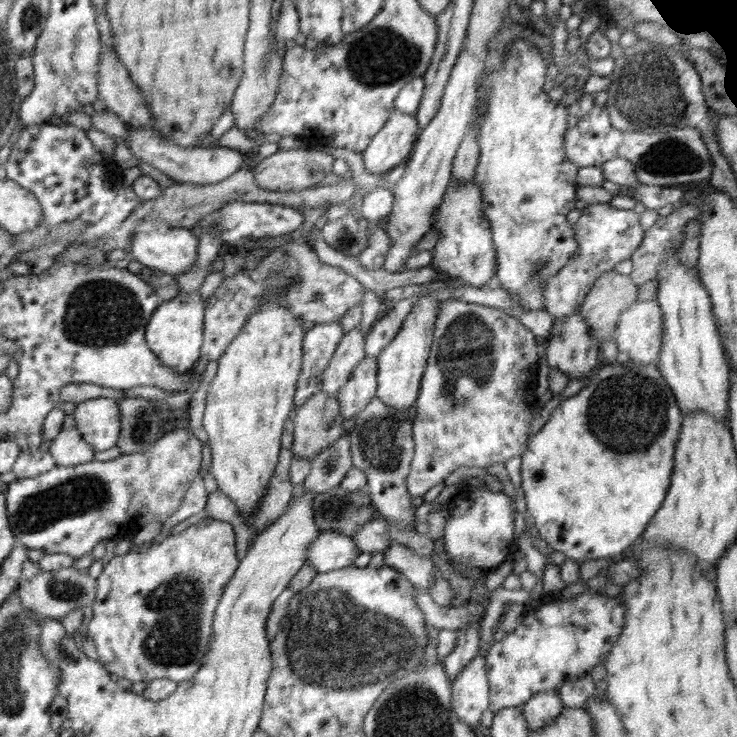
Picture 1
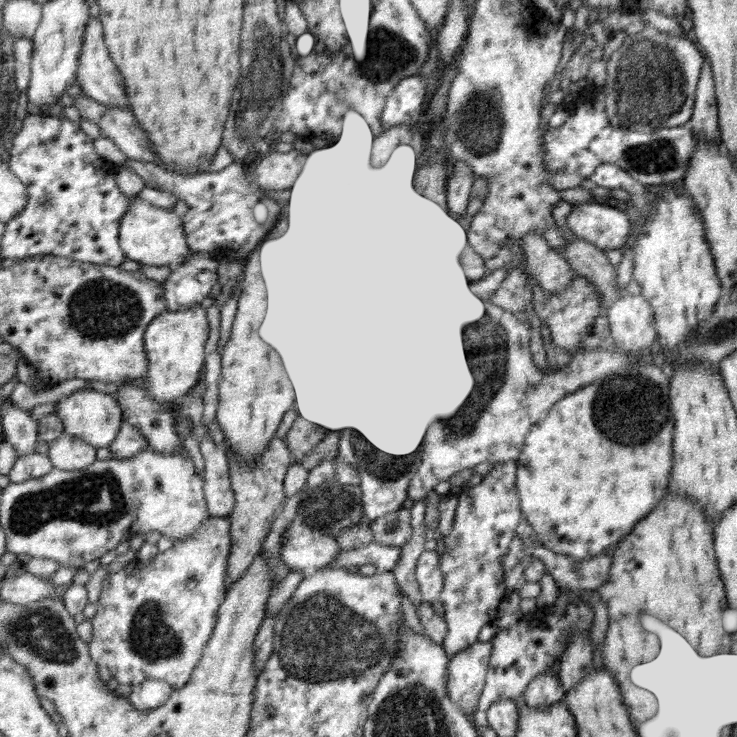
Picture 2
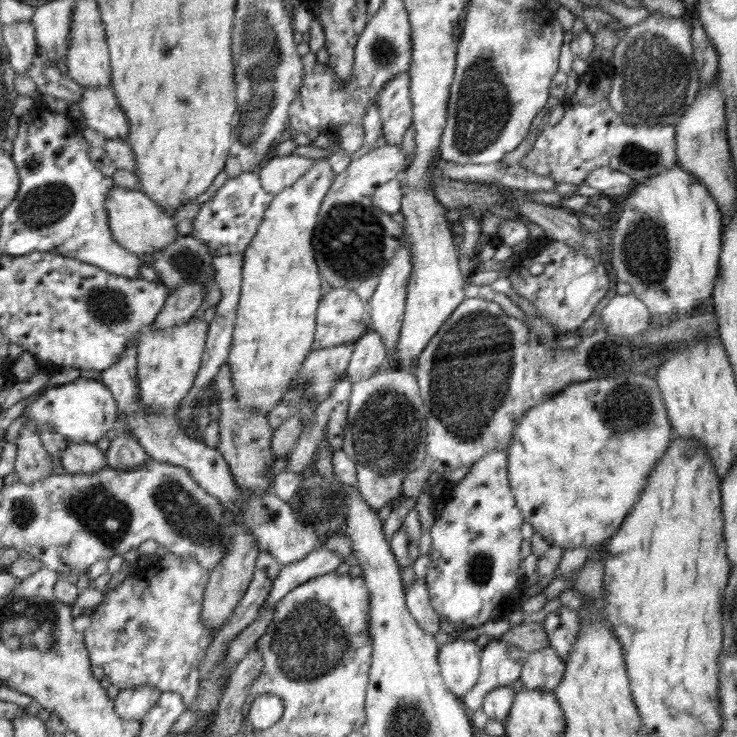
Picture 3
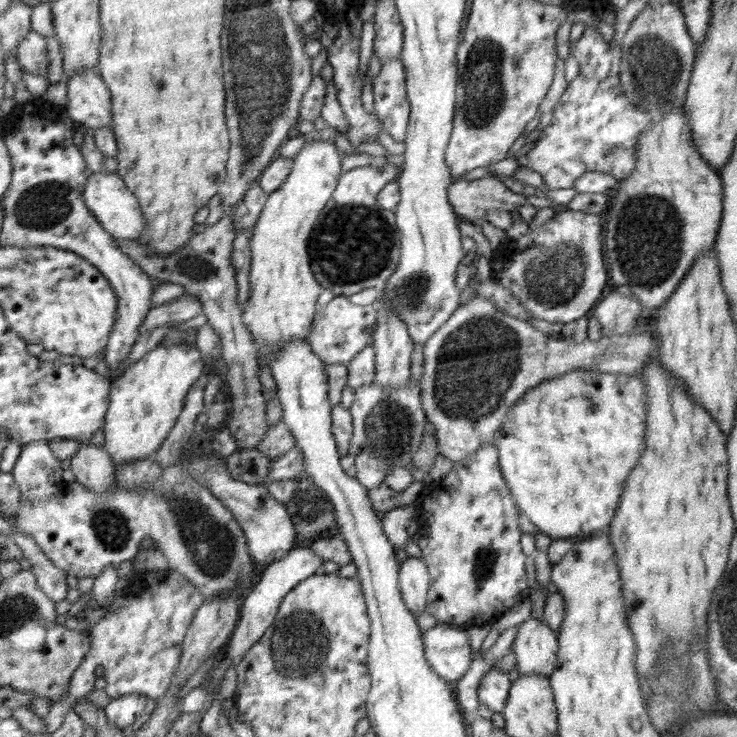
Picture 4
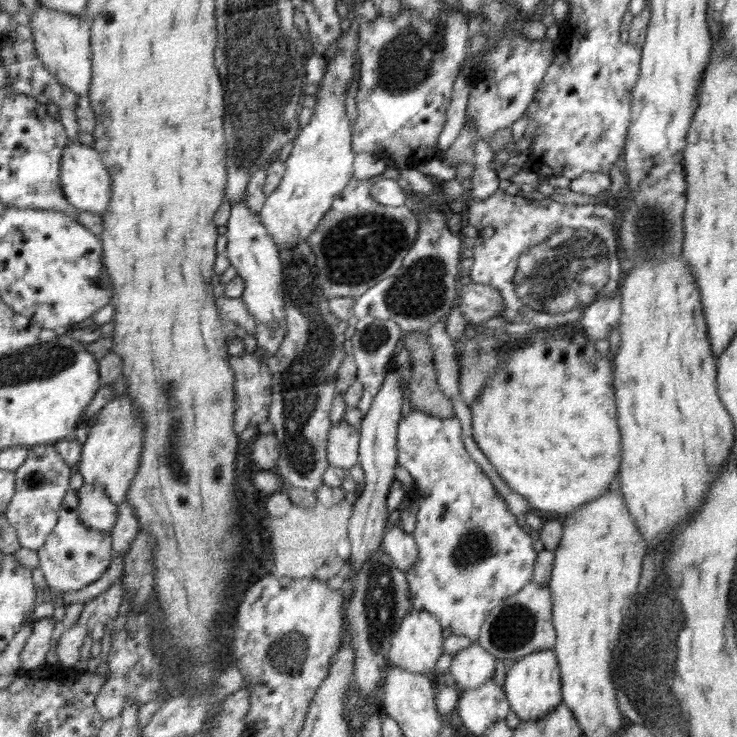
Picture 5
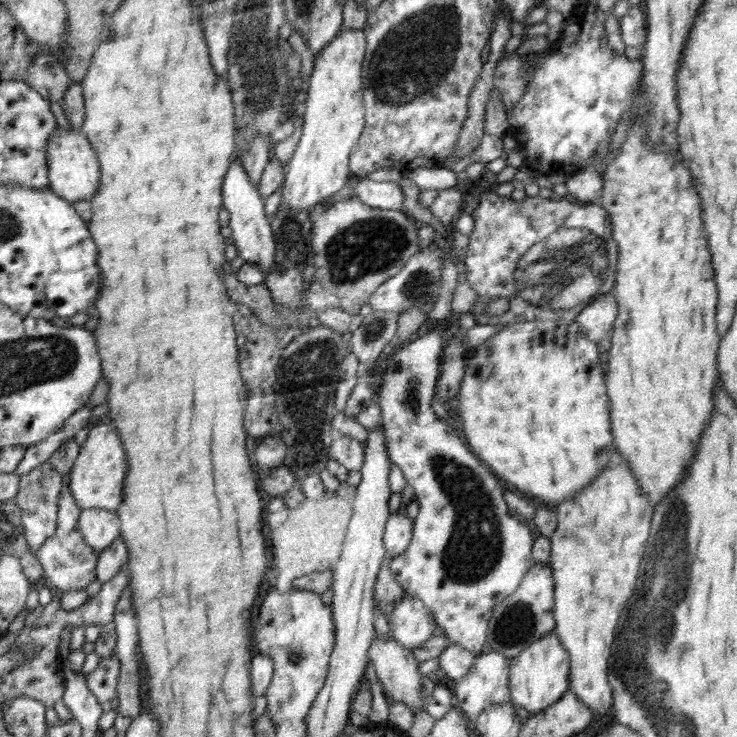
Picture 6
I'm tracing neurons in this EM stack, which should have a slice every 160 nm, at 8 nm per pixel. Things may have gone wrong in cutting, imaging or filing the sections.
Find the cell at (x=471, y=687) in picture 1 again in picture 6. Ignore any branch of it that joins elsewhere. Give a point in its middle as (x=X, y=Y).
(x=412, y=624)

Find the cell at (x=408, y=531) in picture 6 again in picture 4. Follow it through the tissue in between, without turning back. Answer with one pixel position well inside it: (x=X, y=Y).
(x=414, y=581)

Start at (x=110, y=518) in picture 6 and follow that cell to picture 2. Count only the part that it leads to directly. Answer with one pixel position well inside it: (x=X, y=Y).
(x=68, y=452)

